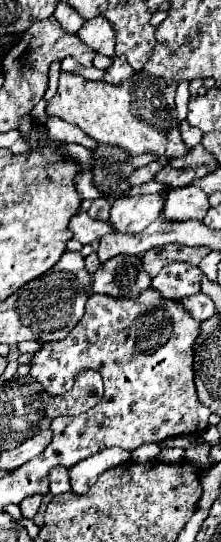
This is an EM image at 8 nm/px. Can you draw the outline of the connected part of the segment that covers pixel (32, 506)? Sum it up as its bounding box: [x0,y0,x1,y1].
[20,495,42,517]

